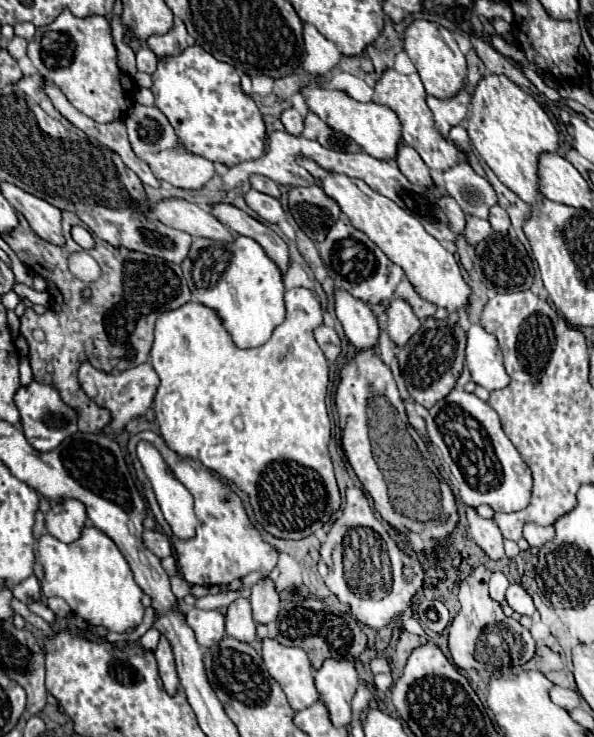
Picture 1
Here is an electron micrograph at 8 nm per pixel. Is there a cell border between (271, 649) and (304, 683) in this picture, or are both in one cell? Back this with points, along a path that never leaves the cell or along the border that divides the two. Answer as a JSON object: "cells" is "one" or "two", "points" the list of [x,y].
{"cells":"one","points":[[291,671]]}

